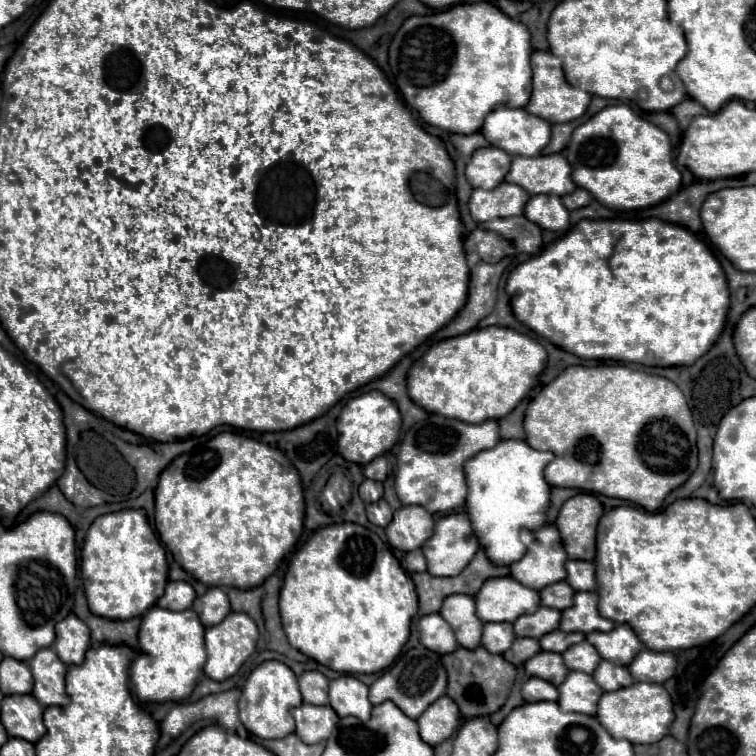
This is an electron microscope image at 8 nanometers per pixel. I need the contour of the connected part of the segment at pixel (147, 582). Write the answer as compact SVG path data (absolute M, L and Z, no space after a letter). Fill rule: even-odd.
M120 510L120 512L98 516L86 532L80 574L84 580L84 592L88 598L90 612L96 616L104 616L110 620L128 620L134 616L142 616L148 608L152 608L156 600L164 594L164 588L168 582L168 564L166 564L166 552L158 536L154 534L152 526L148 524L146 512Z

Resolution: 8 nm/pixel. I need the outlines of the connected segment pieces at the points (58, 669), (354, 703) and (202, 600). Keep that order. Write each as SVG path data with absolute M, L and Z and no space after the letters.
M42 648L40 652L36 652L28 666L34 676L32 694L42 706L68 704L68 696L64 690L66 664L56 656L56 652L52 652L52 648Z
M340 676L329 683L329 705L340 718L356 716L368 720L372 704L368 700L368 686L354 676Z
M210 588L206 594L194 600L192 610L200 616L204 626L214 626L230 612L230 602L220 588Z

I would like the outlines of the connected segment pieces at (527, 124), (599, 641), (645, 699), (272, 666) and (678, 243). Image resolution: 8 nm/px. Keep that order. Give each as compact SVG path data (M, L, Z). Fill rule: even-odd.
M496 108L482 126L488 142L516 156L538 156L550 141L552 122L528 114L524 108Z
M618 624L610 632L590 632L586 640L600 652L604 660L628 666L632 658L644 648L628 624Z
M634 682L632 686L620 688L616 692L604 692L598 702L596 718L616 740L626 738L632 744L652 744L668 734L668 728L674 720L672 698L660 684Z
M266 660L260 666L256 666L244 688L242 696L238 700L238 710L240 710L240 720L246 726L248 732L260 738L284 738L294 732L294 714L292 710L302 704L302 696L298 690L298 680L294 672L278 660Z
M620 218L580 220L572 230L568 230L558 240L545 246L538 256L532 256L524 264L516 266L512 270L512 278L508 276L506 292L510 296L514 316L522 324L526 324L530 330L534 330L536 334L548 338L558 348L564 348L588 360L618 360L618 362L632 362L632 364L642 364L642 366L692 366L718 340L724 328L724 322L726 322L726 312L728 312L728 302L730 302L730 292L728 292L724 270L711 249L702 240L698 240L688 228L670 224L658 218L648 218L648 220L638 220L638 222L620 220Z

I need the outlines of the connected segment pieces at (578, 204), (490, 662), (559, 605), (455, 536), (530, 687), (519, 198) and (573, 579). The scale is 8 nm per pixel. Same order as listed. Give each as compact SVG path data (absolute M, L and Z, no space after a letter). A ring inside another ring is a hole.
M576 188L576 192L564 196L562 200L564 200L564 206L568 210L576 210L576 208L582 208L582 206L588 206L590 204L590 194L584 188Z
M482 646L476 650L458 648L452 654L444 654L442 664L448 672L446 694L458 704L464 718L494 714L506 702L506 696L516 678L516 668L510 662L506 662L502 656L486 652ZM454 662L458 662L458 664L454 664Z
M556 582L556 584L550 584L548 588L540 590L540 598L542 598L544 606L564 610L564 608L572 606L574 590L566 582Z
M454 512L436 522L436 532L424 542L422 552L432 576L458 576L478 548L480 542L472 532L468 516Z
M530 678L522 686L522 698L526 702L538 702L538 700L558 700L558 690L554 684L548 684L540 678Z
M502 182L496 190L476 188L468 200L470 214L476 222L486 222L492 218L520 216L530 194L516 184Z
M568 560L566 562L566 582L574 590L596 590L596 566L586 560Z

